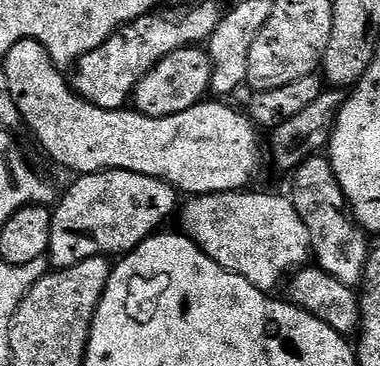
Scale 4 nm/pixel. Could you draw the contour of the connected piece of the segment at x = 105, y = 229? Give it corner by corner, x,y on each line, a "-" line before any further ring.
99,170
93,174
81,174
76,183
55,203
52,210
52,227
50,228
50,248
46,255
49,263
57,270
65,270
87,258
105,256
123,256
136,250
152,234
161,229
160,226
168,217
178,210
176,198
178,191
166,180
154,176
142,176
129,170

